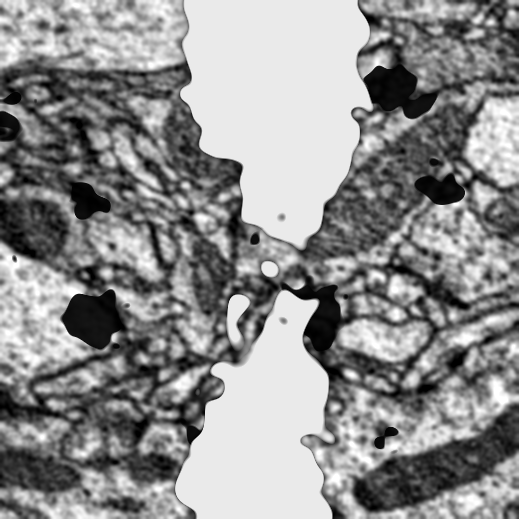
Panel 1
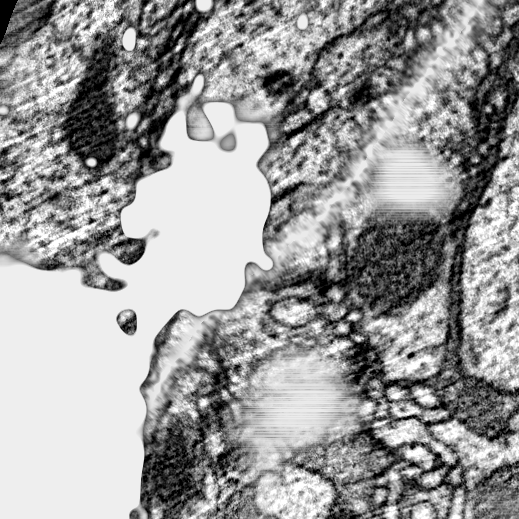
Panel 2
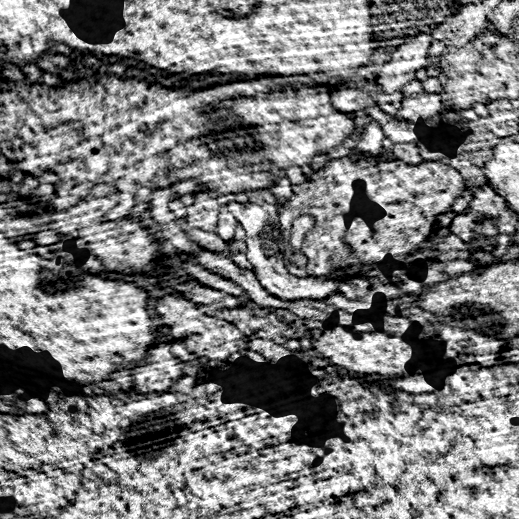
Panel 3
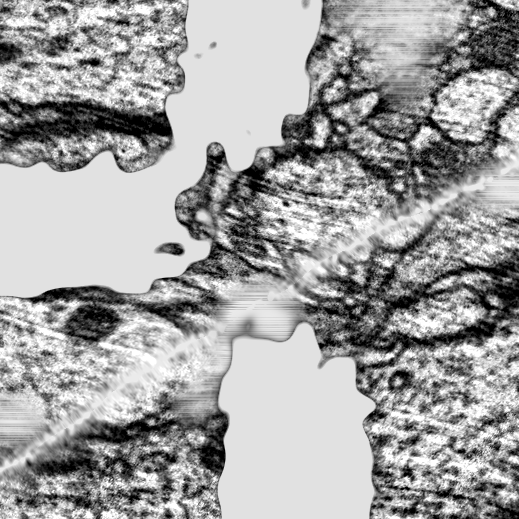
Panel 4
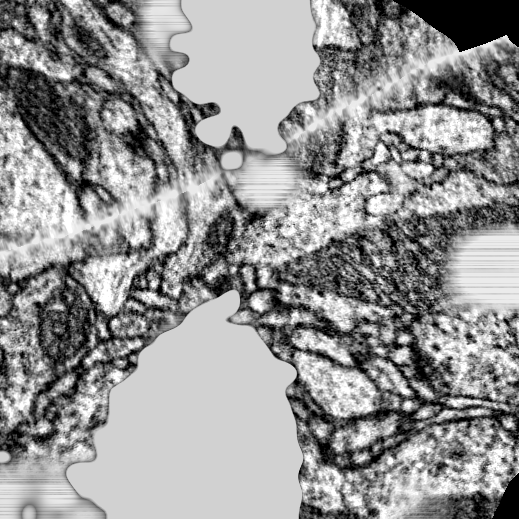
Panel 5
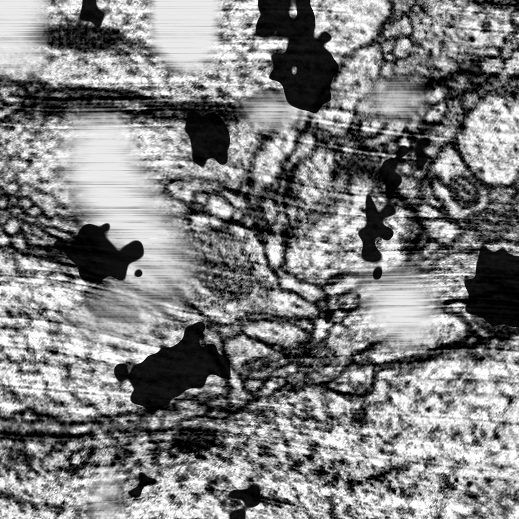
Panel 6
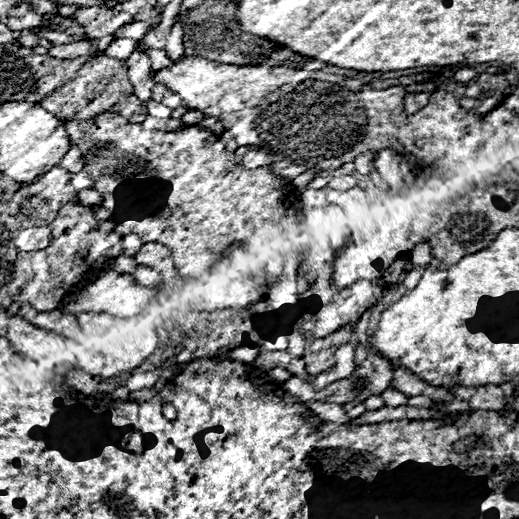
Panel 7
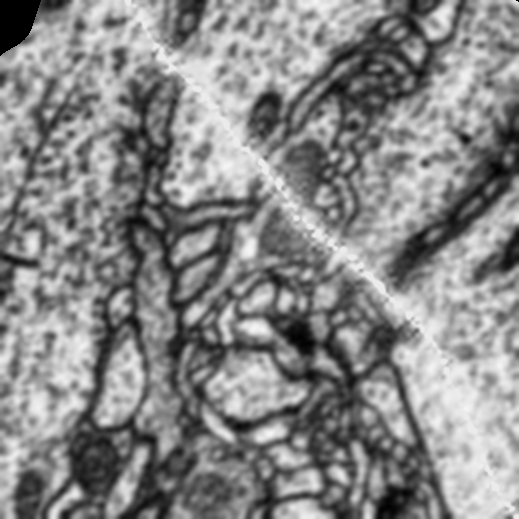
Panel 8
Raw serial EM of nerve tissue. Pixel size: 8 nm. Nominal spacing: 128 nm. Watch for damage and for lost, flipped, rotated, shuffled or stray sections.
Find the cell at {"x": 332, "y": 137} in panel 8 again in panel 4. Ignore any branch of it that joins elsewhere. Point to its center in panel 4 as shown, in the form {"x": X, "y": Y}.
{"x": 220, "y": 272}

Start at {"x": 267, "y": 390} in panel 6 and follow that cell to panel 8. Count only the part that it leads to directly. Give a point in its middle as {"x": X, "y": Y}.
{"x": 151, "y": 215}

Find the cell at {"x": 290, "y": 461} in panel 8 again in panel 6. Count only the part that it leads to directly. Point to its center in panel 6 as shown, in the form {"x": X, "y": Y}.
{"x": 424, "y": 211}

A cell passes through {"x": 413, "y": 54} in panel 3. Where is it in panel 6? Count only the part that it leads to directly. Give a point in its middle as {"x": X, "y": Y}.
{"x": 339, "y": 107}

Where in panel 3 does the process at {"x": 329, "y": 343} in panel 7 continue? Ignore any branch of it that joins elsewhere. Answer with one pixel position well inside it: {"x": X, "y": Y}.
{"x": 162, "y": 370}

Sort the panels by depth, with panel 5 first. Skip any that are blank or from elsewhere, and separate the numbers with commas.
5, 1, 7, 2, 3, 4, 6, 8

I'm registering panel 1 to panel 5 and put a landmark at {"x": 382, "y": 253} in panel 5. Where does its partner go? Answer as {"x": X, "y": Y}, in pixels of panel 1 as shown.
{"x": 354, "y": 204}

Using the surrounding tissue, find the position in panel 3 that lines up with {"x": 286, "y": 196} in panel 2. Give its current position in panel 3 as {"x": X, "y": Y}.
{"x": 182, "y": 249}

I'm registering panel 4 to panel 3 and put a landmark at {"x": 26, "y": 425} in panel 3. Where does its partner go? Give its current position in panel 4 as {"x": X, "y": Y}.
{"x": 80, "y": 484}

